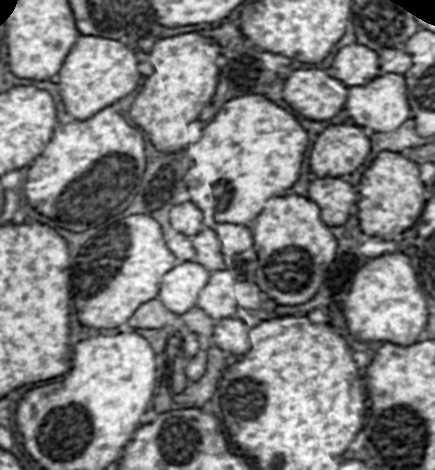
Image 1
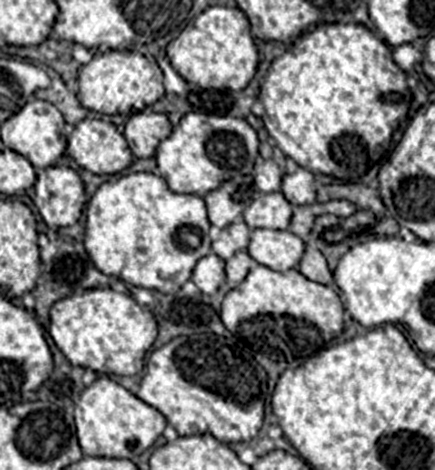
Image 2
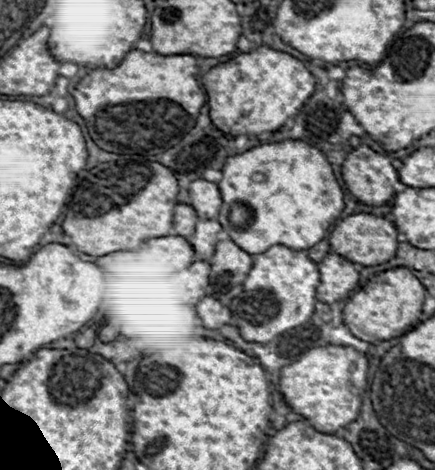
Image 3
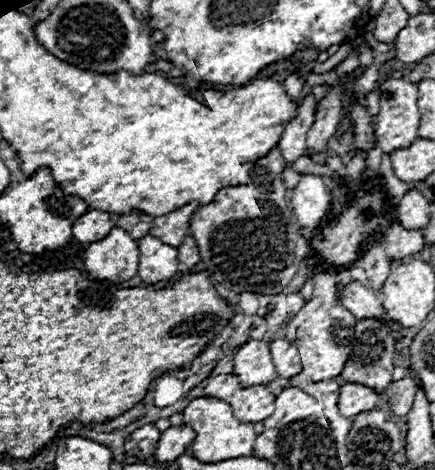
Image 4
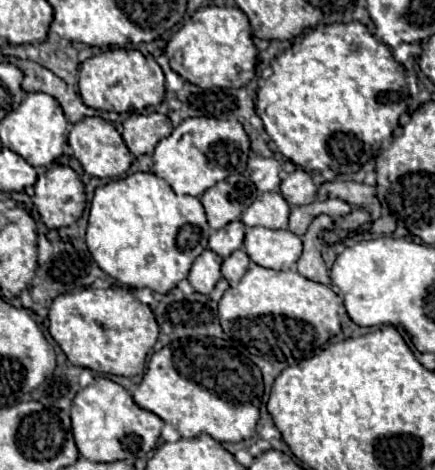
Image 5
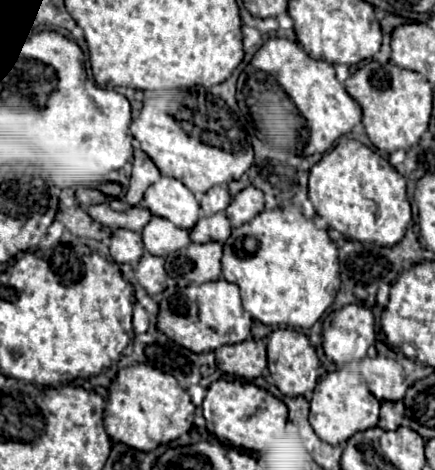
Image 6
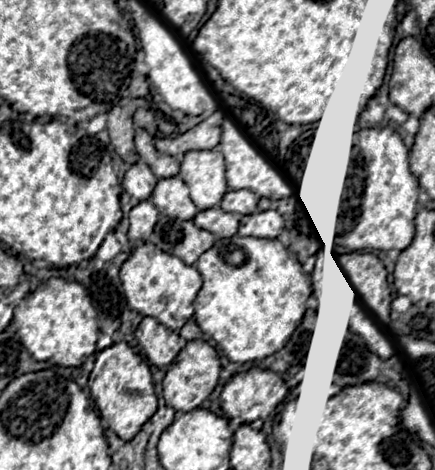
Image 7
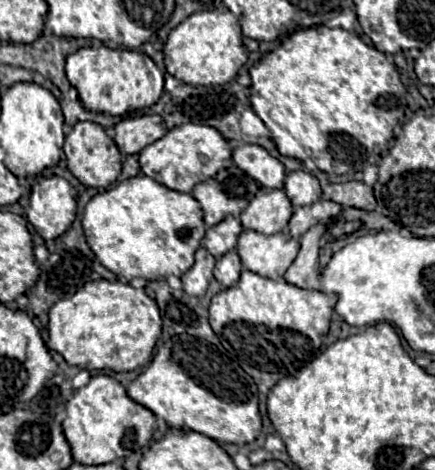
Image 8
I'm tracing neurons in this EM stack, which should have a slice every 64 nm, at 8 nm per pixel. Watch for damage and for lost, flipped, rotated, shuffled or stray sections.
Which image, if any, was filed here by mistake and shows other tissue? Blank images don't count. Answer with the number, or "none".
4

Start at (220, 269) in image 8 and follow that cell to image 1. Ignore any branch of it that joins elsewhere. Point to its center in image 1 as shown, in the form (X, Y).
(182, 249)

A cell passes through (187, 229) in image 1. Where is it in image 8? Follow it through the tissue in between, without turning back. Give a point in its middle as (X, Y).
(194, 283)

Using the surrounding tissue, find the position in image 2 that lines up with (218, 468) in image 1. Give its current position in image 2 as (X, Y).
(426, 151)

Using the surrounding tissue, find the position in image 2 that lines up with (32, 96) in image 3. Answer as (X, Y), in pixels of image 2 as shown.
(290, 455)

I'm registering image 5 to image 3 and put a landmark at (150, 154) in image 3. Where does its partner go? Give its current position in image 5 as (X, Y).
(226, 340)

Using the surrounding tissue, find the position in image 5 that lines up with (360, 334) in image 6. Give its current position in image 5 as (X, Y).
(47, 201)

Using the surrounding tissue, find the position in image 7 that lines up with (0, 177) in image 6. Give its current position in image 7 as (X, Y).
(92, 43)

